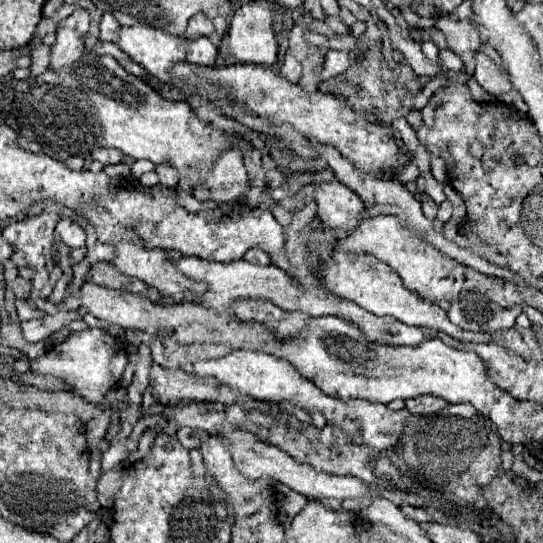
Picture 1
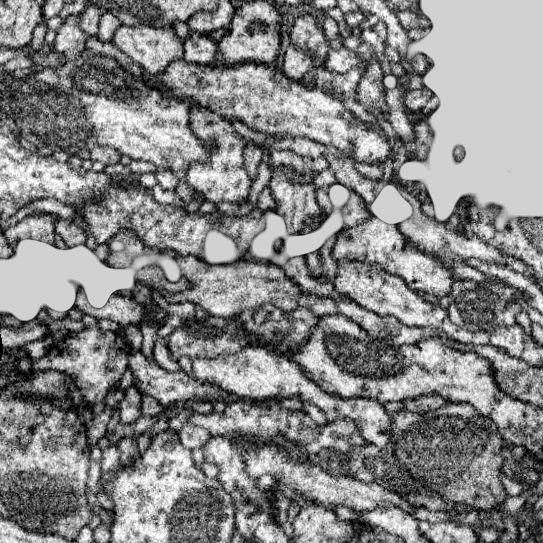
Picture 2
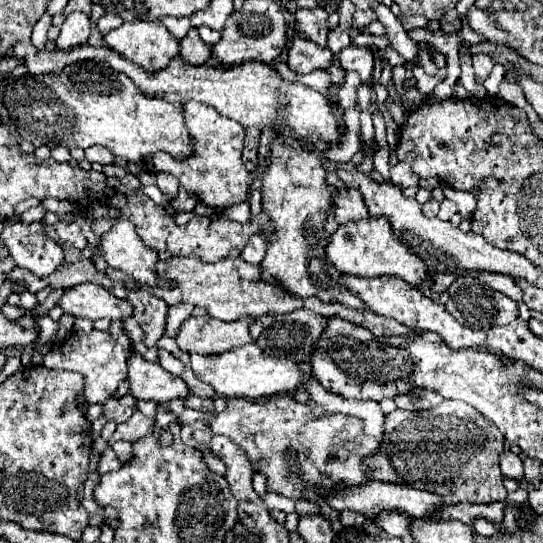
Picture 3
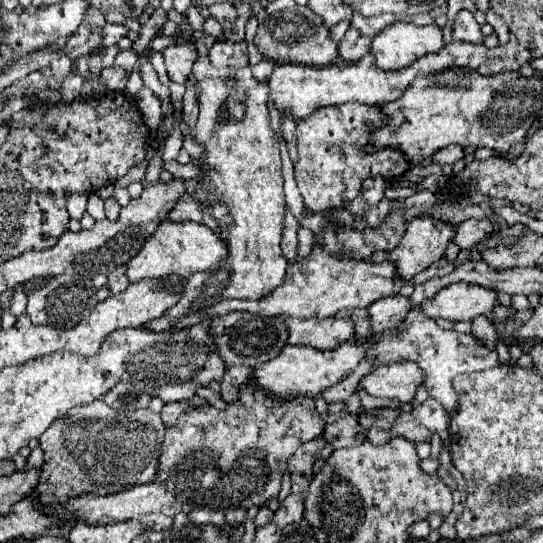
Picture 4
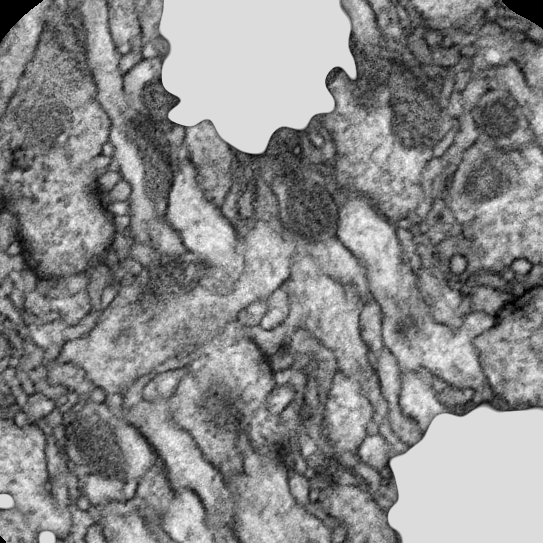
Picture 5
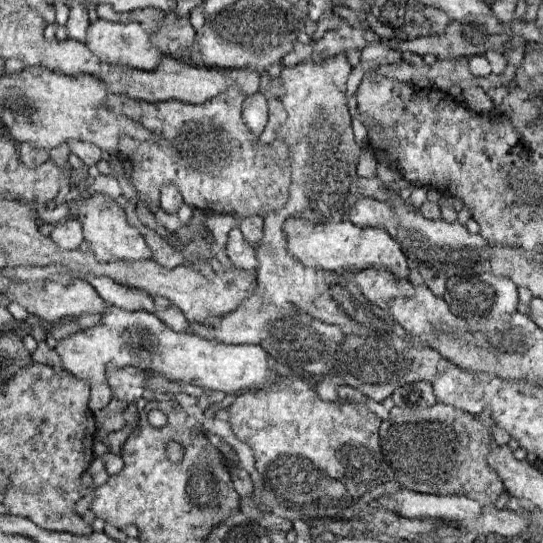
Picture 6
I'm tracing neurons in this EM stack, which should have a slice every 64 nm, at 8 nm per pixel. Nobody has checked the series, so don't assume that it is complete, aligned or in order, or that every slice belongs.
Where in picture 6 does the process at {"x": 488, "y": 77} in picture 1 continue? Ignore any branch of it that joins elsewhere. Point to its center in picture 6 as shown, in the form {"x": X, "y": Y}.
{"x": 479, "y": 67}

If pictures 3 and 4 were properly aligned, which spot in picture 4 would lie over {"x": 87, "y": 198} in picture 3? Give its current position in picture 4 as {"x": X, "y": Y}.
{"x": 455, "y": 198}

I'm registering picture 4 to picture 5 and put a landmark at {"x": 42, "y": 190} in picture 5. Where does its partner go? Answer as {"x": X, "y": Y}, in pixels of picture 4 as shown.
{"x": 60, "y": 149}

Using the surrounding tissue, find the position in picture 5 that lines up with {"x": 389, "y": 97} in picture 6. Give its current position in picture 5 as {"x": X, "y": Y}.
{"x": 62, "y": 295}

